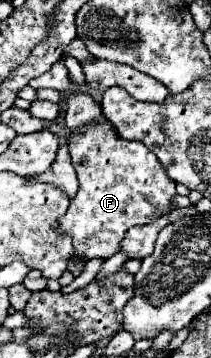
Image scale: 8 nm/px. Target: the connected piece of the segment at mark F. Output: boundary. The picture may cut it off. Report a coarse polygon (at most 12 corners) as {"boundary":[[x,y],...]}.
{"boundary":[[110,122],[68,140],[80,190],[58,220],[78,260],[110,258],[176,182]]}

